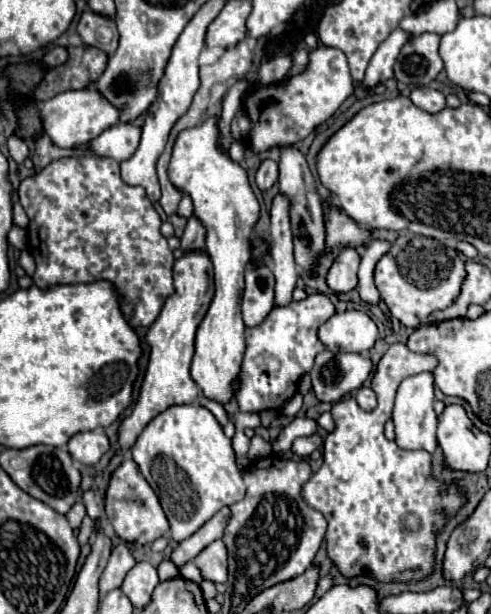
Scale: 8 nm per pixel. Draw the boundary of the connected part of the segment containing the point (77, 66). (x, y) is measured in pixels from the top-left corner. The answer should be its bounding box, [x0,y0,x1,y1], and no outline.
[34,45,108,101]

